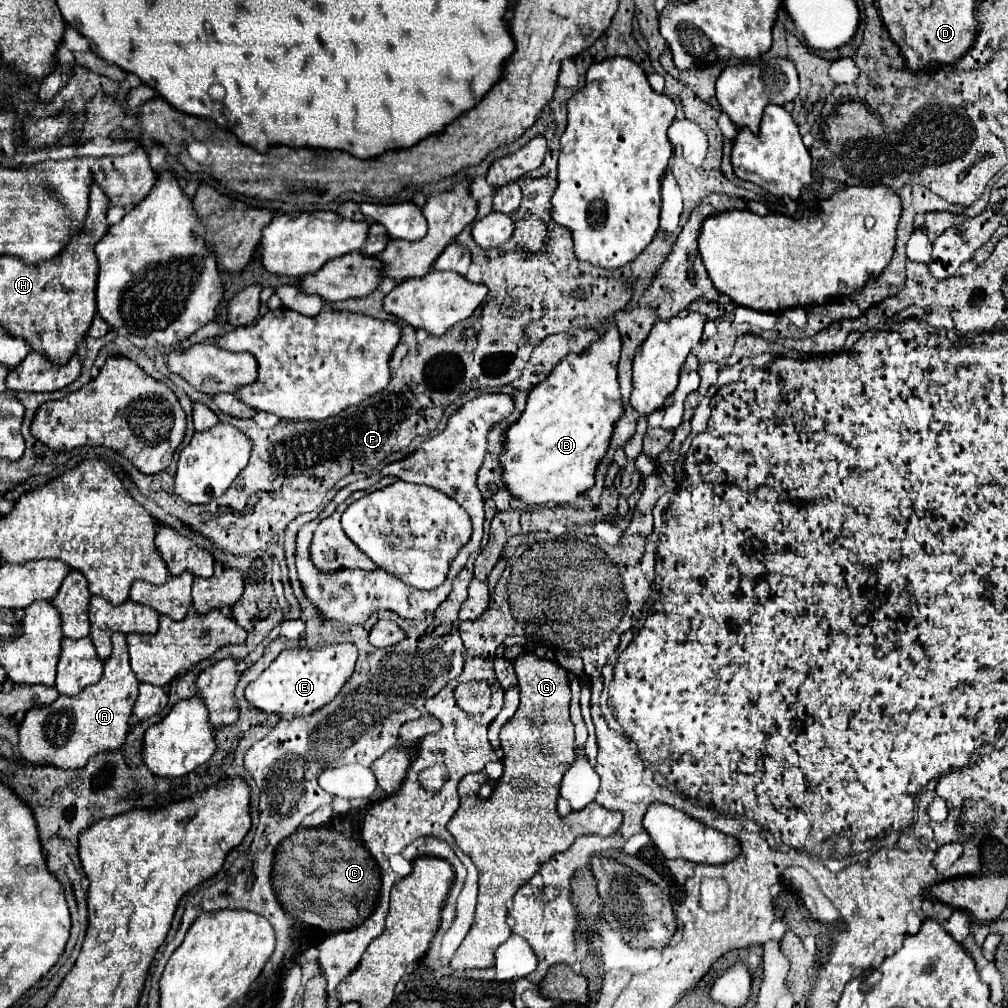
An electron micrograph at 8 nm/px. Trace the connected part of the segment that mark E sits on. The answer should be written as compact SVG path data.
M326 644L320 648L290 648L246 686L246 700L260 710L276 712L282 718L306 716L328 704L352 676L358 650L354 644Z

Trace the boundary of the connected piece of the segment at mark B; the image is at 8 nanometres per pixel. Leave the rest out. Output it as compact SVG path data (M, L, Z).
M608 326L604 336L584 354L566 356L552 374L540 382L528 396L524 414L506 432L506 446L500 462L504 466L504 484L508 490L528 504L572 502L580 492L594 484L594 472L606 454L614 422L622 416L620 388L616 380L616 362L620 358L620 334L616 326Z

